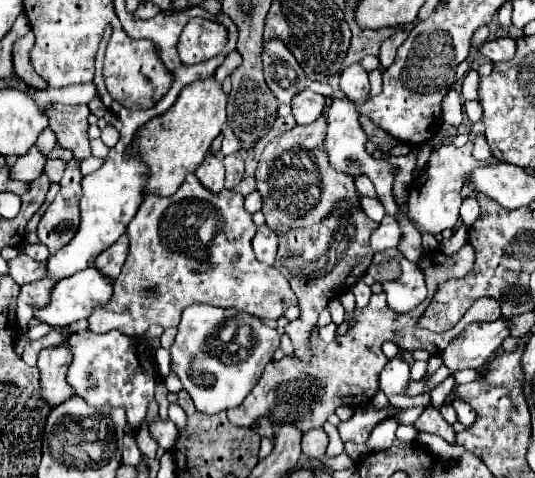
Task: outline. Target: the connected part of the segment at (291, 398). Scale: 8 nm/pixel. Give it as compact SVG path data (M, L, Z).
M464 244L452 258L446 258L442 252L428 252L420 258L418 266L424 272L428 286L428 298L422 304L418 304L406 314L394 314L386 304L386 296L374 294L366 308L356 308L356 324L330 344L322 342L318 336L318 328L314 328L310 332L310 364L302 364L302 360L298 360L298 356L294 354L284 356L282 360L272 360L262 372L262 378L250 392L250 396L246 396L246 400L238 408L228 410L228 420L236 426L252 426L254 422L258 422L258 418L270 418L274 426L282 424L282 420L294 420L300 432L320 428L338 406L356 408L370 402L376 396L378 374L388 362L388 358L382 352L382 344L386 340L396 342L404 350L424 348L430 354L442 354L448 342L456 338L470 322L490 322L500 316L498 302L494 298L480 298L472 304L472 310L468 310L452 330L442 334L418 330L416 320L426 310L426 304L430 304L430 300L434 298L438 284L444 284L444 280L462 278L474 270L474 248L470 244Z

